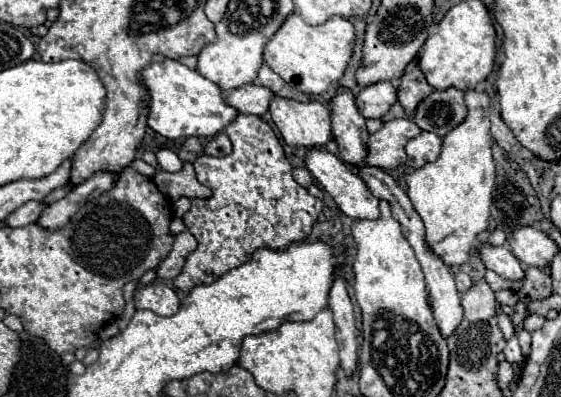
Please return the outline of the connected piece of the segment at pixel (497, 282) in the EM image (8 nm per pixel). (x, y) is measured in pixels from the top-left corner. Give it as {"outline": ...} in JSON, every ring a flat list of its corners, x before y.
{"outline":[[486,271,486,281,492,287,492,291,500,291,500,289,518,291,522,287,522,281,508,281,508,279,500,277,498,273,492,273,492,271]]}

